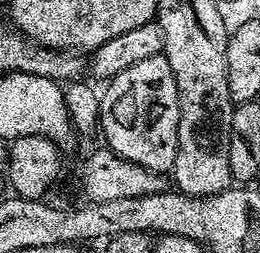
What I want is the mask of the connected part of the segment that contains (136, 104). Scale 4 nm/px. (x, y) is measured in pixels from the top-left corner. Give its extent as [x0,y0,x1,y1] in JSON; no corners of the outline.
[99,54,179,172]

